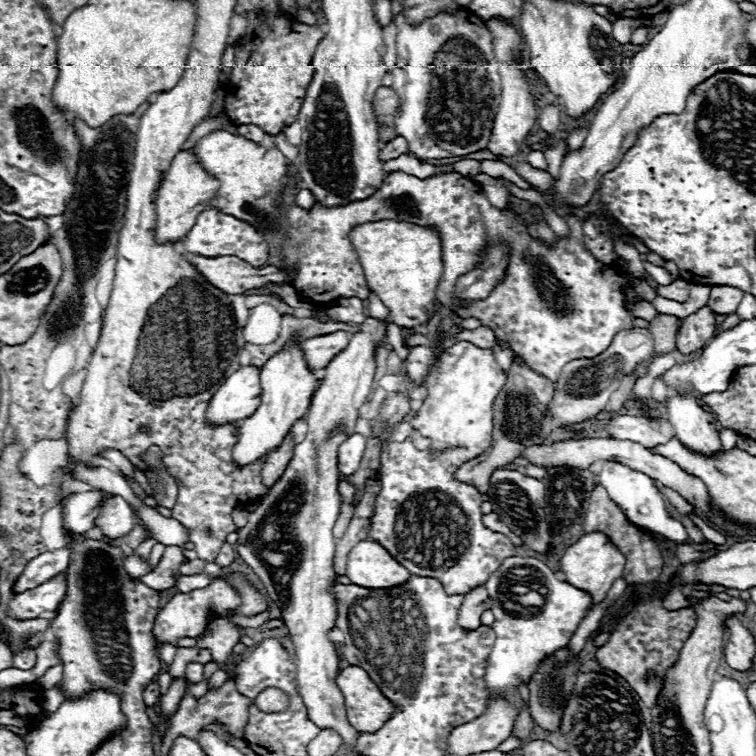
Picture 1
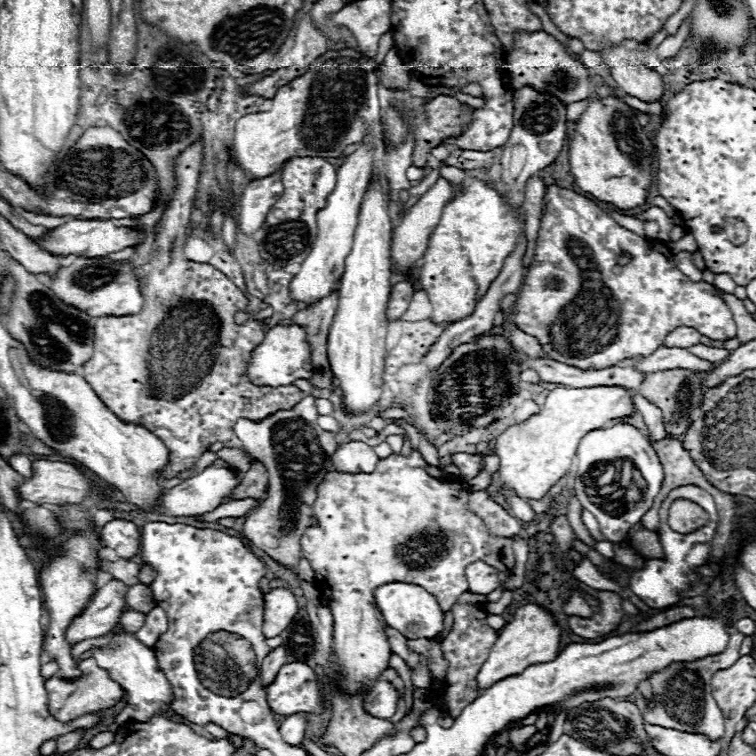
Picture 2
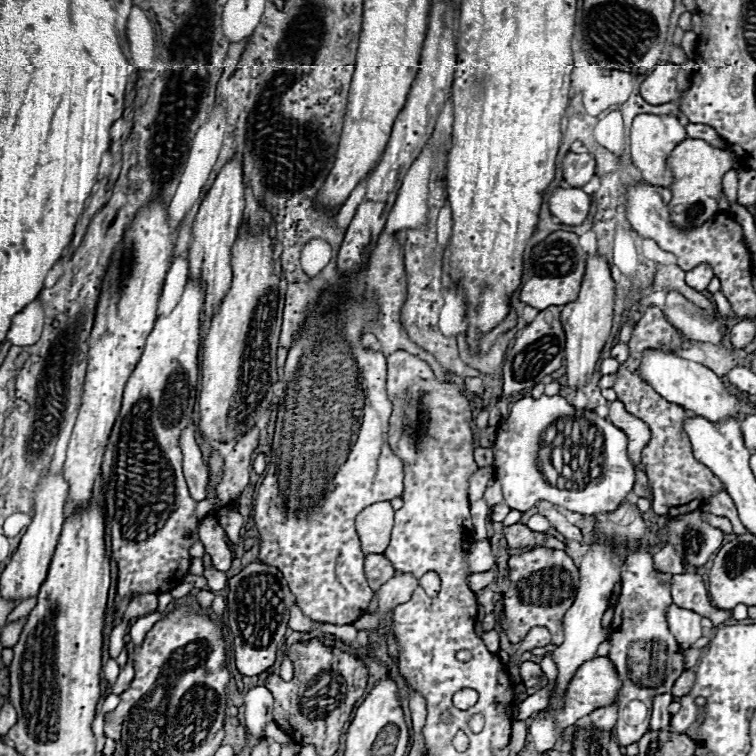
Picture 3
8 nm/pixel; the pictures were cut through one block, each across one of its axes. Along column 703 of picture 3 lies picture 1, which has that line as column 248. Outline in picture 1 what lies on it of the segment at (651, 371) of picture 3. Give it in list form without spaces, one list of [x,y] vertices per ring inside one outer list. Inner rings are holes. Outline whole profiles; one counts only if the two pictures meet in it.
[[[242,366],[212,396],[208,404],[208,420],[212,424],[226,424],[248,418],[256,412],[260,402],[260,370],[256,366]]]

